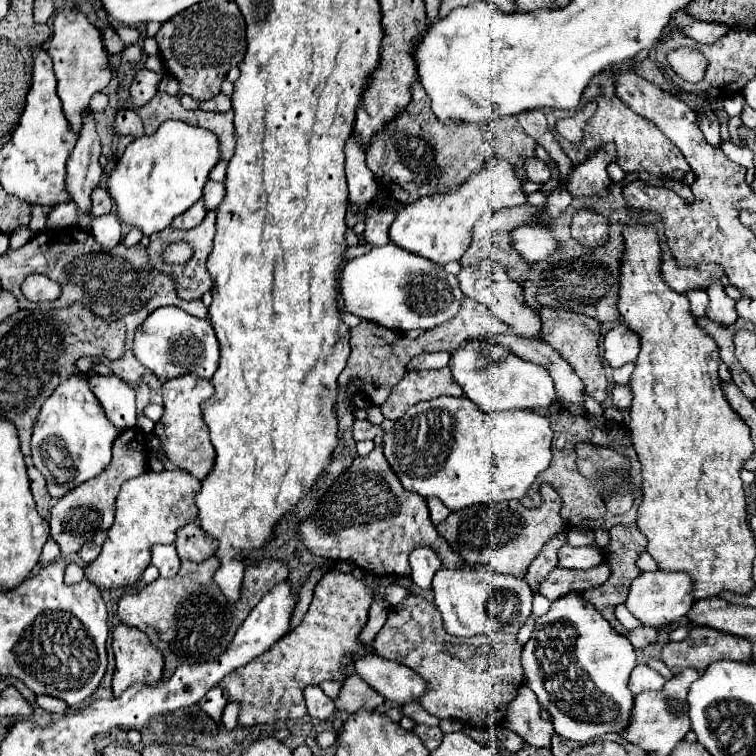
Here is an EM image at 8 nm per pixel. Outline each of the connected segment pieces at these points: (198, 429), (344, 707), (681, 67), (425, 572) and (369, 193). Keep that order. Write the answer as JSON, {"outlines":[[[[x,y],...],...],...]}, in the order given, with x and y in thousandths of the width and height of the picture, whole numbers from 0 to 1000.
{"outlines":[[[[237,496],[231,501],[221,501],[213,512],[218,546],[205,560],[205,575],[213,581],[213,591],[224,610],[229,610],[237,620],[250,623],[261,634],[269,634],[284,610],[282,589],[276,586],[276,570],[269,560],[266,533],[282,522],[282,509],[274,501],[263,501],[261,496]]],[[[462,893],[451,909],[451,917],[443,927],[446,940],[472,943],[478,938],[501,938],[509,930],[509,922],[501,919],[483,898],[475,898],[475,893]]],[[[901,62],[886,67],[882,73],[882,81],[890,89],[890,94],[909,107],[930,104],[937,86],[931,73],[914,62]]],[[[554,721],[544,729],[541,745],[544,745],[544,755],[546,755],[544,758],[546,771],[560,779],[567,779],[575,755],[583,750],[583,737],[578,734],[578,729],[573,729],[570,724]]],[[[464,181],[456,192],[456,229],[462,242],[462,271],[483,276],[501,255],[501,242],[483,218],[480,197],[472,192],[470,181]]]]}

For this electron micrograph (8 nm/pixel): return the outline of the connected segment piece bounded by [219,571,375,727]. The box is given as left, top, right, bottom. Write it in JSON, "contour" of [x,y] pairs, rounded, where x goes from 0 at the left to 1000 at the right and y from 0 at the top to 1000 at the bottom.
{"contour":[[[430,758],[415,779],[411,803],[401,816],[401,824],[382,835],[356,861],[324,882],[316,882],[290,903],[303,914],[303,927],[319,930],[316,959],[332,962],[340,956],[361,956],[366,951],[377,954],[401,948],[406,943],[401,922],[406,906],[422,906],[433,898],[451,898],[456,869],[462,869],[464,885],[472,872],[493,866],[493,856],[475,851],[480,827],[485,827],[491,798],[493,784],[483,769],[475,769],[462,758]]]}

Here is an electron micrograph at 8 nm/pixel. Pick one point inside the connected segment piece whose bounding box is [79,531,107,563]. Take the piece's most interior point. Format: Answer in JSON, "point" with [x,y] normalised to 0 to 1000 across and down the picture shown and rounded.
{"point":[119,730]}

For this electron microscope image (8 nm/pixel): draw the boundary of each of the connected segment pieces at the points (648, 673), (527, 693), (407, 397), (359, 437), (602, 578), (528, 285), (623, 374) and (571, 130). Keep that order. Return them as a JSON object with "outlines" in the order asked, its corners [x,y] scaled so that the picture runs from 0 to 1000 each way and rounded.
{"outlines":[[[[843,880],[840,888],[835,890],[835,901],[832,901],[832,911],[840,919],[845,919],[851,914],[861,914],[861,911],[877,911],[877,906],[880,906],[880,896],[853,880]]],[[[689,906],[684,922],[673,930],[668,962],[689,972],[697,985],[729,988],[729,978],[734,972],[731,956],[716,951],[713,943],[716,933],[708,925],[708,917],[697,906]]],[[[594,485],[586,488],[567,488],[567,491],[544,491],[517,515],[515,528],[504,536],[509,554],[525,557],[536,549],[536,544],[554,533],[570,530],[583,522],[610,525],[612,515],[602,507]]],[[[470,557],[467,560],[467,581],[470,583],[485,583],[485,581],[496,581],[496,578],[507,578],[509,570],[504,565],[496,565],[488,557]]],[[[800,745],[782,750],[776,755],[758,755],[758,753],[745,753],[734,750],[726,763],[713,774],[713,784],[724,790],[726,795],[734,795],[753,782],[771,782],[771,779],[784,779],[792,776],[803,769],[806,763],[806,750]]],[[[702,369],[692,372],[692,393],[694,393],[694,401],[702,406],[702,411],[708,411],[708,390],[710,390],[710,380]]],[[[824,483],[821,488],[811,488],[811,507],[819,507],[819,509],[829,509],[832,507],[832,499],[835,499],[835,491],[837,491],[837,483]]],[[[763,149],[758,155],[750,157],[739,157],[737,160],[737,176],[745,179],[750,187],[763,189],[771,181],[771,171],[776,163],[776,152],[774,149]]]]}

